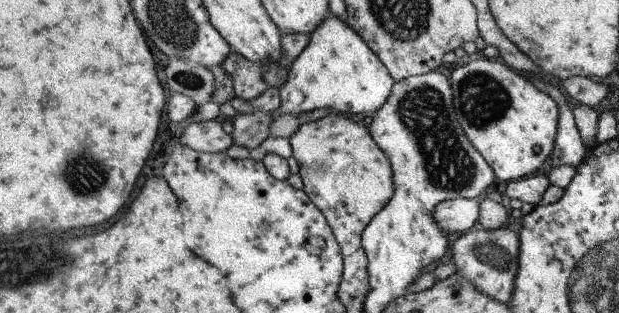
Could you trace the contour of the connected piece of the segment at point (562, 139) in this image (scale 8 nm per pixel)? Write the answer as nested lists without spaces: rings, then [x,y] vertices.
[[[531,74],[525,75],[525,78],[536,89],[540,89],[540,91],[548,94],[549,97],[552,97],[558,105],[560,114],[558,133],[554,143],[554,150],[549,158],[552,159],[551,169],[558,167],[558,165],[572,165],[578,170],[590,152],[584,145],[584,141],[580,137],[580,131],[576,126],[573,105],[568,106],[559,88],[556,88],[552,83],[545,83],[542,79],[534,78]]]

